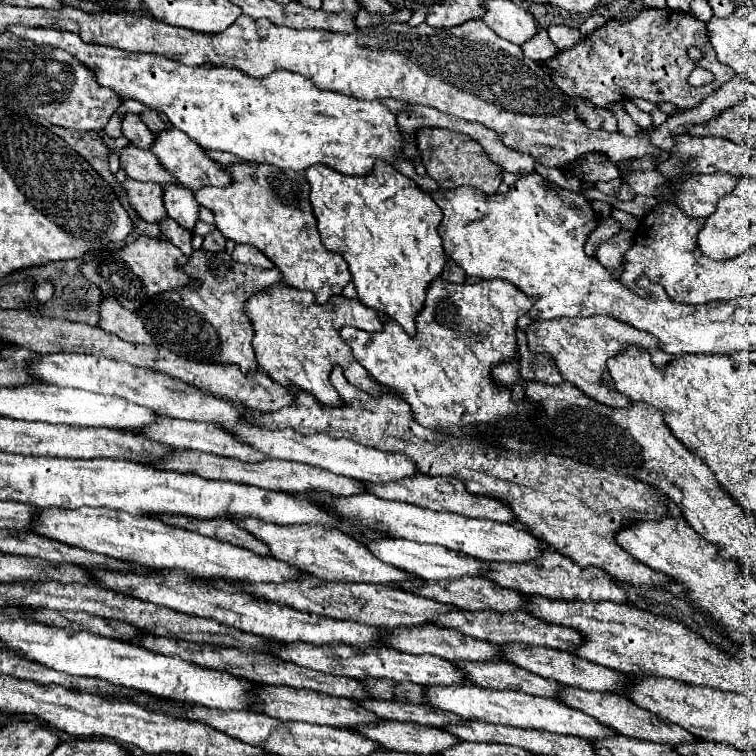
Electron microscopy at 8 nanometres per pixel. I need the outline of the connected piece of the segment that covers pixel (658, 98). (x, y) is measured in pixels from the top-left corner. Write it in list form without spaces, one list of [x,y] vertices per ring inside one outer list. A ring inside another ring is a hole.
[[[643,8],[631,20],[611,20],[605,26],[593,30],[573,48],[546,60],[546,64],[551,68],[553,82],[567,96],[585,98],[601,108],[611,102],[643,98],[653,104],[671,102],[679,110],[689,110],[699,106],[705,96],[713,94],[735,76],[729,66],[717,62],[715,50],[709,44],[705,32],[705,24],[689,12],[671,8]],[[689,46],[701,48],[703,60],[699,66],[713,72],[715,80],[711,84],[695,88],[687,82],[689,74],[697,68],[697,64],[687,58]]]

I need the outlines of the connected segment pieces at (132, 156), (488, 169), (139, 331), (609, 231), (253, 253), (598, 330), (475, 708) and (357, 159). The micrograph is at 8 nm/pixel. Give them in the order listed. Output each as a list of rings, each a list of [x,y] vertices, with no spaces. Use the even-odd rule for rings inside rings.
[[[129,144],[125,148],[119,148],[117,154],[127,178],[141,180],[141,182],[157,182],[157,184],[173,182],[173,176],[169,176],[169,172],[165,172],[165,168],[157,164],[157,158],[153,156],[153,152],[141,150]]]
[[[421,128],[417,132],[417,146],[423,156],[423,164],[427,174],[437,180],[437,184],[445,190],[453,190],[457,186],[473,186],[483,190],[485,194],[495,194],[501,184],[503,170],[489,160],[481,144],[477,144],[473,138],[465,134],[457,134],[453,130],[443,128]]]
[[[103,296],[99,304],[99,324],[97,326],[127,342],[155,344],[155,340],[149,338],[149,332],[143,320],[139,318],[139,314],[123,308],[113,296]]]
[[[609,217],[601,220],[597,228],[589,235],[585,244],[585,253],[588,256],[593,256],[597,247],[604,241],[613,237],[620,231],[620,225],[612,218]]]
[[[237,244],[237,248],[233,250],[233,260],[247,264],[247,266],[255,266],[255,268],[275,268],[275,264],[255,246],[247,246],[247,244]]]
[[[589,316],[589,318],[577,318],[577,320],[537,320],[531,322],[525,330],[527,340],[529,340],[529,350],[531,352],[541,352],[541,354],[549,354],[563,380],[571,382],[573,386],[577,386],[581,392],[585,392],[589,398],[607,404],[607,406],[629,406],[629,400],[625,396],[621,396],[609,376],[607,370],[607,360],[611,356],[615,356],[617,352],[621,352],[627,344],[639,344],[643,348],[651,348],[651,360],[655,366],[663,366],[669,360],[673,360],[673,356],[661,352],[659,342],[653,334],[641,332],[633,326],[623,324],[621,320],[615,320],[611,316]]]
[[[469,684],[469,688],[457,688],[457,686],[425,688],[425,696],[431,706],[465,716],[465,720],[481,720],[487,724],[507,724],[507,726],[517,726],[517,728],[527,728],[527,730],[545,730],[545,732],[585,738],[591,742],[619,736],[617,730],[601,724],[599,720],[595,720],[593,716],[587,716],[581,710],[575,710],[553,698],[539,698],[539,696],[523,694],[517,690],[489,690],[489,688]]]
[[[9,26],[5,28],[25,40],[35,42],[37,46],[61,48],[85,64],[97,82],[105,88],[111,88],[121,102],[139,100],[155,112],[163,112],[171,126],[189,134],[201,148],[207,150],[225,150],[235,154],[241,160],[249,162],[267,162],[279,168],[291,168],[295,172],[307,170],[313,164],[329,166],[347,176],[365,176],[373,170],[377,158],[393,164],[397,156],[403,156],[401,132],[395,122],[395,114],[389,112],[379,100],[357,100],[351,96],[341,96],[337,92],[319,90],[301,74],[287,70],[277,70],[265,78],[251,78],[237,68],[191,68],[177,64],[175,60],[149,54],[131,54],[117,48],[107,48],[99,44],[85,44],[77,34],[49,30],[49,28],[25,28]]]

